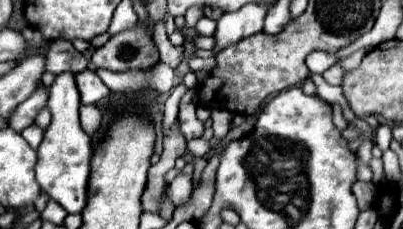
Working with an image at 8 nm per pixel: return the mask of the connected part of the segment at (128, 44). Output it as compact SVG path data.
M139 23L137 29L129 29L113 35L103 47L93 53L93 65L109 71L149 69L159 61L159 49L153 43L151 33Z

